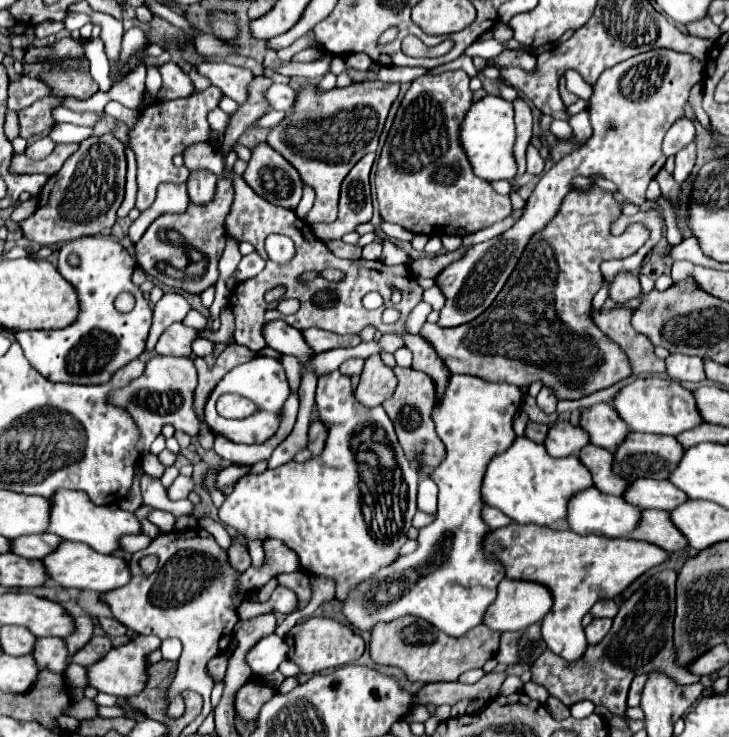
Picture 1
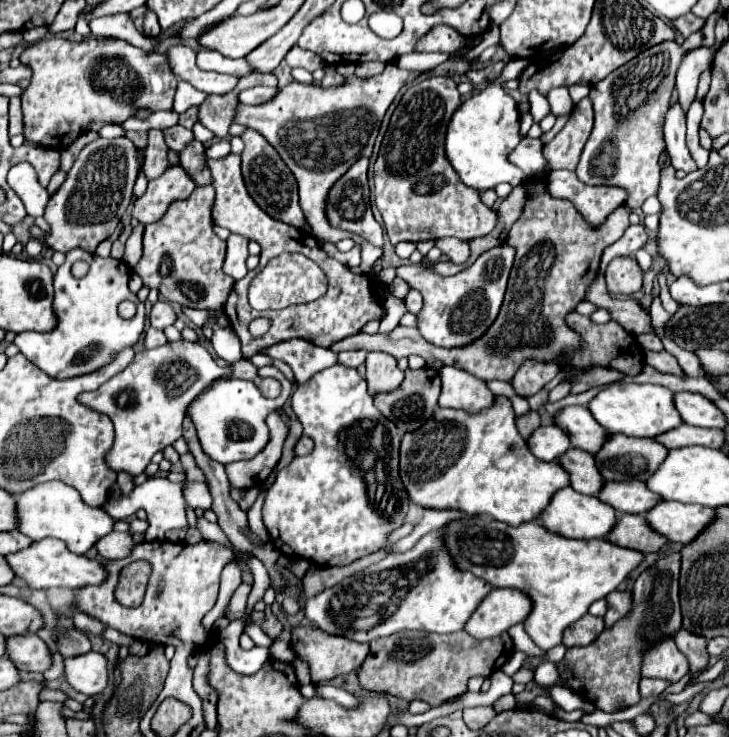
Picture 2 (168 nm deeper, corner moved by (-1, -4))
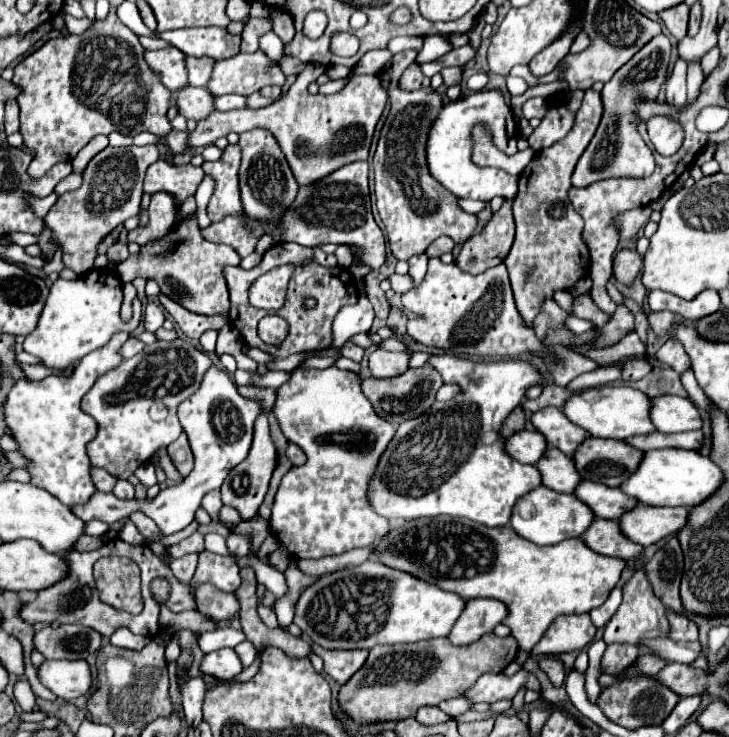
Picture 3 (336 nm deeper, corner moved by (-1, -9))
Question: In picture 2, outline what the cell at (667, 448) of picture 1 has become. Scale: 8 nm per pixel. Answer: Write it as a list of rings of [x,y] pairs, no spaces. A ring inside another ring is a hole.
[[[611,434],[597,452],[595,462],[607,482],[647,480],[667,458],[667,448],[651,438]]]

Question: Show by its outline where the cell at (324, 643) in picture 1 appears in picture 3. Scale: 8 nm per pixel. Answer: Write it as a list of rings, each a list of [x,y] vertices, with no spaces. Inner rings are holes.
[[[313,645],[313,651],[323,659],[325,673],[331,675],[339,685],[349,681],[351,675],[355,675],[355,671],[361,669],[369,653],[365,649],[329,650],[317,645]]]

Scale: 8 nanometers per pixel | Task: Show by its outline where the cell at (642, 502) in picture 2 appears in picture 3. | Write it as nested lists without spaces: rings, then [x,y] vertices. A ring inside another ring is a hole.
[[[579,481],[573,493],[599,519],[617,519],[625,513],[625,509],[633,509],[637,505],[637,501],[629,499],[619,487],[611,489],[593,481]]]

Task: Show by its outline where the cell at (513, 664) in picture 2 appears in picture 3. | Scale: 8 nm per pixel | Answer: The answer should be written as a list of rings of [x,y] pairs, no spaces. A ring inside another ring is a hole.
[[[521,669],[511,677],[505,673],[485,673],[463,693],[463,697],[471,703],[495,703],[499,699],[513,699],[521,687],[539,689],[539,681],[527,669]]]

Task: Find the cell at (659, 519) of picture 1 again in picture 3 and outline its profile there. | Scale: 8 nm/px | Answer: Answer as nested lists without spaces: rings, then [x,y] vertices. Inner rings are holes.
[[[593,519],[593,523],[585,529],[585,533],[579,537],[591,551],[607,557],[619,557],[623,561],[633,559],[641,553],[641,545],[625,539],[619,535],[619,527],[615,521],[609,519]]]

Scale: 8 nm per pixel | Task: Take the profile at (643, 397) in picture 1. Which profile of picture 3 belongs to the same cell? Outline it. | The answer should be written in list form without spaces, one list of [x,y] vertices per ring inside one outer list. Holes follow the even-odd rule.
[[[593,387],[579,393],[573,393],[565,405],[563,413],[571,423],[583,427],[591,437],[607,437],[607,439],[627,439],[633,435],[653,433],[649,423],[649,397],[641,395],[641,391],[633,387]]]

